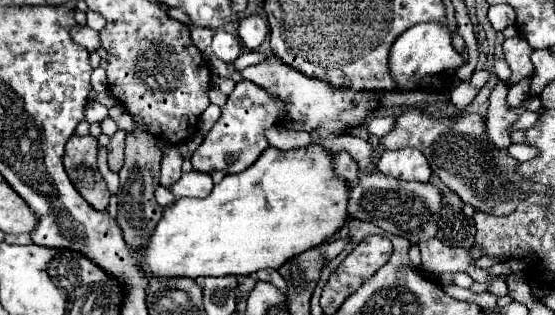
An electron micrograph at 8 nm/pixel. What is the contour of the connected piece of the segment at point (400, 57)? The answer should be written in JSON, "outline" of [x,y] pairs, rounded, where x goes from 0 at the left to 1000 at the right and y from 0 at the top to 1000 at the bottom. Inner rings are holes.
{"outline":[[[755,76],[737,89],[726,114],[719,114],[712,127],[712,140],[705,146],[705,171],[701,171],[701,216],[705,216],[705,241],[715,267],[715,286],[744,286],[762,248],[780,241],[780,235],[795,235],[798,222],[809,216],[827,216],[834,203],[834,184],[827,165],[816,159],[813,146],[813,95],[805,83],[791,83],[791,76]]]}

